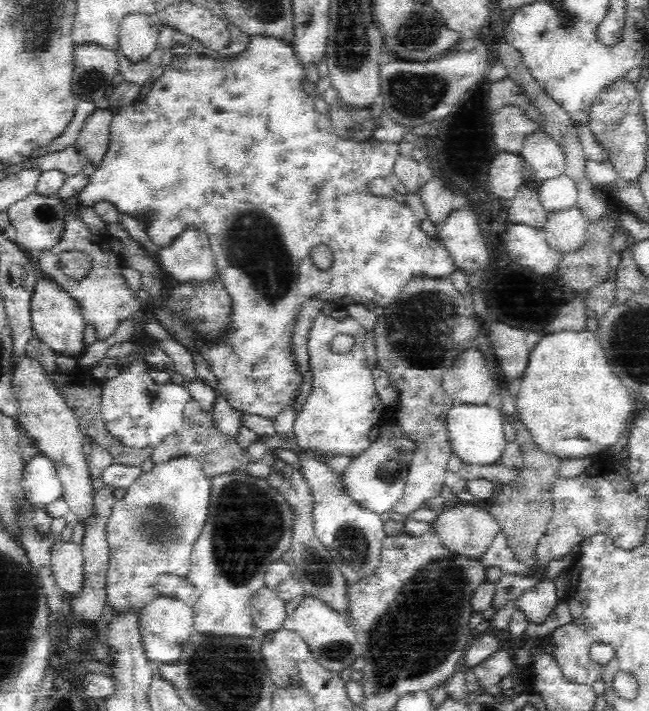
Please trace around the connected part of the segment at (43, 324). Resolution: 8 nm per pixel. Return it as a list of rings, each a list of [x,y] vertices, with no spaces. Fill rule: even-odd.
[[[40,276],[34,282],[34,292],[30,296],[30,324],[32,332],[36,338],[40,338],[46,346],[50,346],[56,354],[64,356],[74,356],[78,354],[84,346],[84,314],[80,310],[80,304],[66,292],[62,286],[46,276]]]

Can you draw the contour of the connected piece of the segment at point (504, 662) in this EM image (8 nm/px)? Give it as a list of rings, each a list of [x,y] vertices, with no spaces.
[[[498,646],[484,662],[480,662],[480,666],[476,666],[472,672],[476,674],[476,678],[486,684],[488,688],[492,686],[498,686],[500,680],[504,680],[506,676],[512,674],[512,658],[510,658],[510,652],[502,646]]]

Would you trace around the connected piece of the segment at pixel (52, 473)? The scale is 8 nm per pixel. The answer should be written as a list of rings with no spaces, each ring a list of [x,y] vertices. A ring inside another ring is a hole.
[[[42,454],[26,462],[22,474],[22,488],[30,498],[32,508],[36,506],[46,508],[48,504],[62,498],[62,482],[58,478],[58,472],[54,464]]]

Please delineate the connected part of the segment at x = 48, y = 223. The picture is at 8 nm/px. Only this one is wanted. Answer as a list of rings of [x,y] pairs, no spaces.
[[[30,194],[28,198],[12,204],[8,208],[8,216],[12,226],[18,230],[16,234],[16,244],[22,250],[30,250],[30,252],[40,252],[46,248],[52,248],[54,244],[60,242],[62,236],[62,206],[60,206],[60,198],[58,196],[38,196],[38,194]]]

